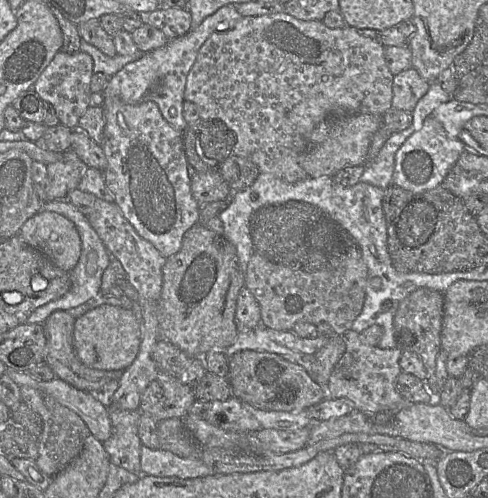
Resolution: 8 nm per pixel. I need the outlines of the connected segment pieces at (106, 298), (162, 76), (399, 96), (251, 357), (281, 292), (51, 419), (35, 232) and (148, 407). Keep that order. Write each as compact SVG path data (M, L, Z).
M115 285L108 291L100 291L95 297L77 307L70 308L67 311L54 311L43 323L44 333L47 340L44 362L53 370L55 377L64 380L79 390L90 392L96 400L108 408L112 404L113 395L119 387L119 379L121 378L123 371L96 370L87 367L78 359L73 345L75 319L86 312L105 304L124 309L133 309L133 302L123 293L120 286Z
M227 4L219 8L215 13L206 17L202 23L195 29L191 29L182 37L172 39L164 47L144 53L142 57L134 62L128 63L115 75L111 76L102 92L102 95L95 98L96 102L101 102L105 98L117 98L119 101L137 105L143 102L155 102L163 116L170 125L177 131L184 132L188 127L183 116L184 90L188 73L194 65L198 52L209 36L214 32L226 32L233 29L243 16L237 11L234 4Z
M411 67L393 77L392 108L412 113L418 101L427 93L431 82Z
M243 350L228 356L228 360L229 370L226 377L231 385L232 396L244 405L266 411L297 413L328 397L327 391L302 366L275 353Z
M359 246L350 252L334 252L331 261L321 262L313 269L300 269L272 262L254 252L245 273L245 287L253 294L261 310L261 325L267 329L293 331L298 322L314 325L329 324L334 334L344 335L351 330L352 324L363 309L366 297L368 269Z
M21 386L20 397L21 401L32 408L42 419L43 429L36 439L39 455L35 462L44 474L53 477L81 453L90 431L79 415L38 389Z
M39 211L25 221L18 236L62 270L71 271L79 261L80 235L74 223L61 214Z
M158 371L156 378L141 395L139 410L142 414L152 417L156 422L174 417L183 419L195 400L194 388L183 384L177 376Z

